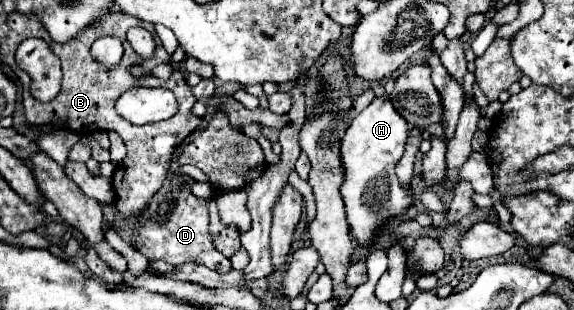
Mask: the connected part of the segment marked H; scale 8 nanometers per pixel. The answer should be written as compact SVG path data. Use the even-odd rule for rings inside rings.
M375 98L363 112L359 112L345 132L341 142L341 160L345 168L345 182L341 196L347 208L347 220L355 240L361 246L373 242L375 230L391 216L399 216L413 204L411 190L405 190L397 176L395 164L403 156L407 140L407 122L393 108L389 98Z

